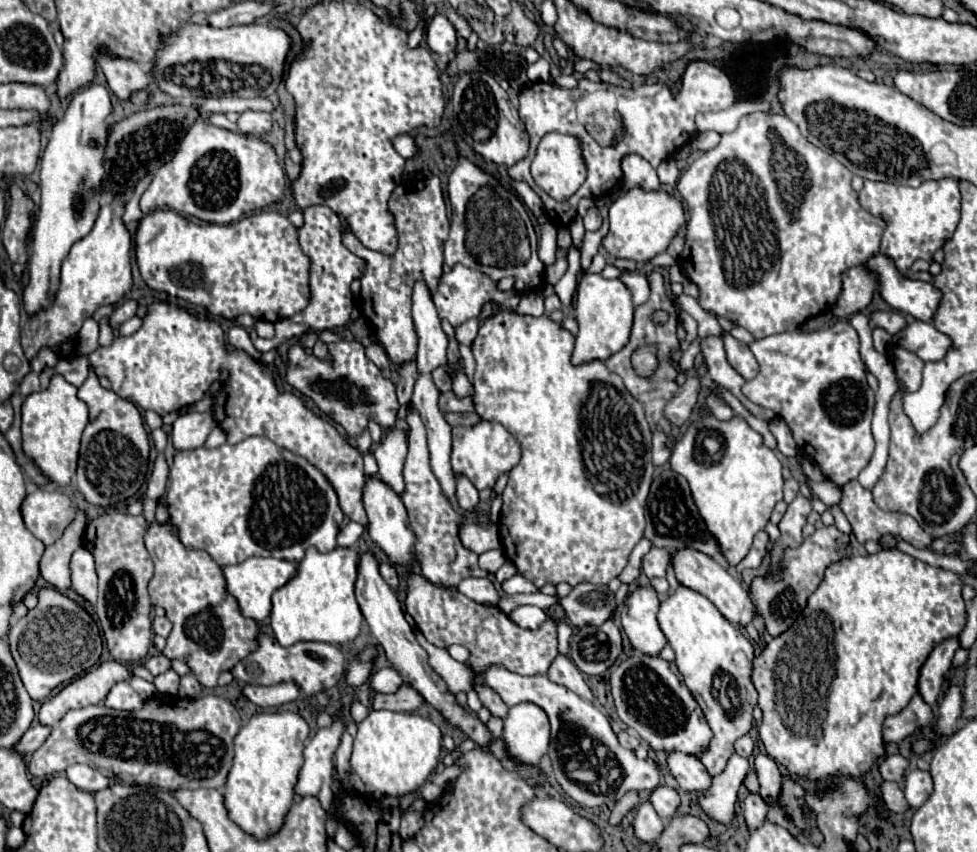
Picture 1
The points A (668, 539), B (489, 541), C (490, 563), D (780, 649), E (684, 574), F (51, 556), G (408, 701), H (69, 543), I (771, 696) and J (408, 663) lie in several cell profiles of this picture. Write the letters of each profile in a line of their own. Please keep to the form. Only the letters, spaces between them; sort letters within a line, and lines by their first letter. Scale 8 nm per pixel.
A
B
C
D I
E
F H
G
J

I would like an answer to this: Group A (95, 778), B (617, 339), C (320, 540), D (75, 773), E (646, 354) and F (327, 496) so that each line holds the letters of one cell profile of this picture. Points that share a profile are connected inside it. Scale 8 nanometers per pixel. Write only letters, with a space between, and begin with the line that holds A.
A D
B
C F
E

